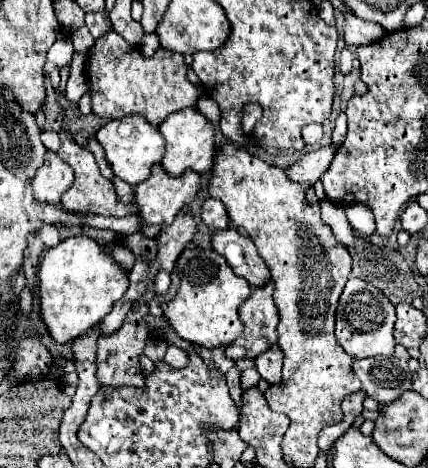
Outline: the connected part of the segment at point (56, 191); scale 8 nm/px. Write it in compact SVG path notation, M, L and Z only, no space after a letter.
M47 151L45 163L35 173L33 181L33 191L35 191L35 201L47 203L47 205L57 205L61 203L61 195L71 187L73 183L73 171L65 161L57 157L57 153Z

